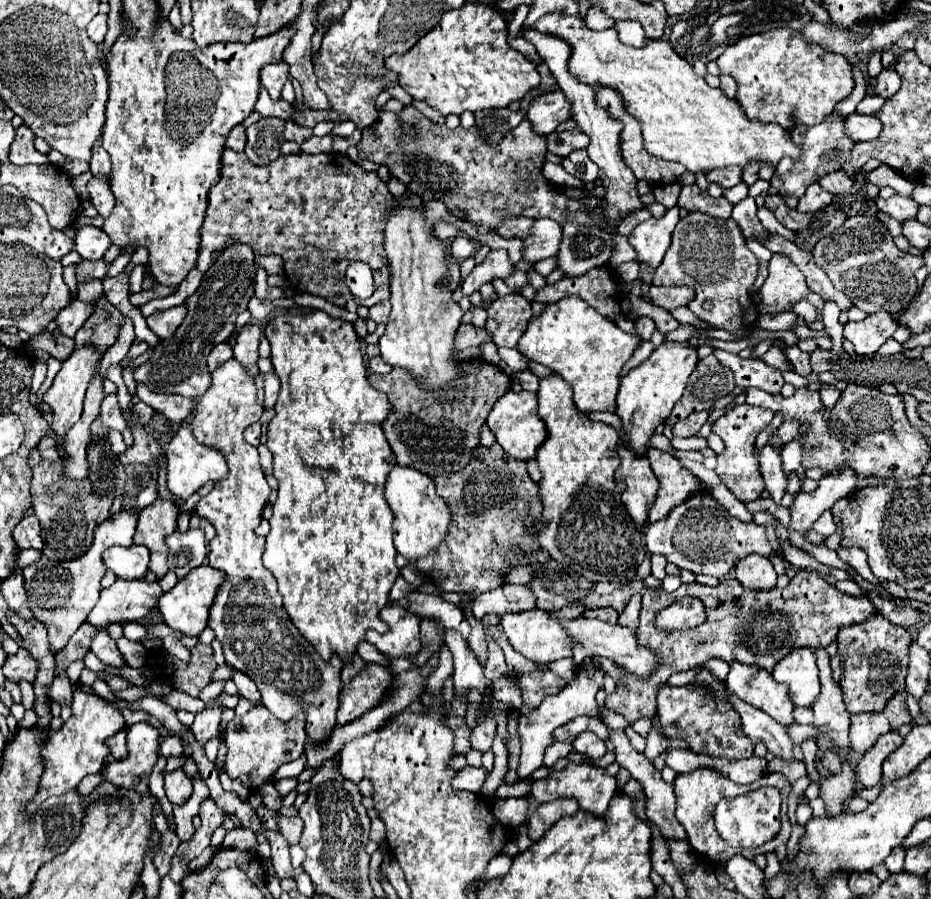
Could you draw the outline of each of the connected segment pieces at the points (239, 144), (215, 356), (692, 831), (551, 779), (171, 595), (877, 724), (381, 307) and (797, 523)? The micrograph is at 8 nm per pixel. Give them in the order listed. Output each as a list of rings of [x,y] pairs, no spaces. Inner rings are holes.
[[[237,125],[229,137],[227,137],[227,147],[233,149],[233,151],[243,151],[245,149],[245,143],[247,143],[247,135],[245,135],[245,127],[243,125]]]
[[[221,343],[221,345],[217,345],[217,347],[213,349],[213,353],[209,355],[207,365],[209,365],[211,371],[215,371],[221,363],[229,361],[231,357],[233,357],[233,349],[231,349],[231,345],[229,345],[229,343]]]
[[[697,769],[697,771],[685,773],[685,775],[677,775],[677,779],[675,779],[675,795],[677,795],[677,813],[675,815],[677,815],[679,823],[685,827],[687,841],[693,847],[693,851],[699,853],[699,855],[705,855],[713,865],[719,865],[717,869],[723,869],[725,863],[733,855],[743,855],[747,859],[753,859],[759,853],[775,851],[781,843],[785,843],[789,839],[789,833],[791,833],[791,823],[789,823],[789,817],[787,817],[787,797],[789,797],[789,791],[791,791],[791,785],[789,785],[789,781],[785,779],[783,773],[769,773],[769,775],[763,775],[759,781],[755,781],[751,785],[737,785],[737,783],[731,783],[729,779],[721,777],[721,773],[717,773],[713,769]],[[763,785],[777,787],[781,791],[781,797],[783,797],[783,805],[781,805],[780,809],[781,831],[779,831],[779,835],[773,841],[769,841],[769,843],[765,843],[765,845],[761,845],[757,849],[733,849],[733,847],[725,845],[725,841],[721,841],[721,837],[717,835],[715,825],[713,825],[713,809],[715,809],[715,805],[723,797],[749,793],[751,789],[757,789],[757,787],[763,787]]]
[[[569,763],[565,769],[553,771],[549,777],[545,777],[541,781],[535,781],[533,789],[531,789],[531,795],[535,797],[537,803],[547,803],[547,801],[553,801],[553,799],[559,799],[559,797],[573,797],[573,799],[579,801],[579,807],[583,811],[603,815],[607,811],[607,805],[609,805],[611,797],[615,795],[615,789],[617,789],[615,777],[607,775],[605,769],[589,765],[589,763],[579,763],[579,765]]]
[[[201,565],[201,567],[193,569],[193,573],[189,573],[189,577],[177,581],[177,585],[171,591],[167,591],[167,593],[163,593],[163,597],[159,597],[159,611],[165,619],[165,623],[173,631],[179,631],[179,633],[191,635],[191,637],[199,637],[201,631],[207,627],[209,609],[211,609],[215,595],[223,581],[225,581],[225,573],[221,573],[219,569],[213,569],[209,565]]]
[[[861,713],[851,717],[851,745],[857,757],[865,755],[875,741],[889,731],[889,723],[885,721],[883,713]]]
[[[385,301],[385,303],[377,303],[377,305],[369,307],[369,317],[371,317],[375,323],[387,323],[387,319],[389,319],[389,311],[391,311],[389,301]]]
[[[841,469],[829,477],[823,477],[815,491],[799,493],[795,497],[791,505],[789,527],[797,533],[807,533],[823,511],[831,509],[839,499],[847,497],[847,493],[853,491],[855,483],[857,477],[855,473],[849,473],[849,469]]]

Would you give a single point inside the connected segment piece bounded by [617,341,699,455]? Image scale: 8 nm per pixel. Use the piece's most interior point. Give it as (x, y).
(647, 393)

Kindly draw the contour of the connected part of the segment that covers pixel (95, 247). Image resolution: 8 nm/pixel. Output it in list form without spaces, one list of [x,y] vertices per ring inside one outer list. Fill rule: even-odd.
[[[85,225],[77,229],[75,249],[83,259],[101,259],[109,249],[109,245],[111,245],[111,239],[103,229],[93,225]]]

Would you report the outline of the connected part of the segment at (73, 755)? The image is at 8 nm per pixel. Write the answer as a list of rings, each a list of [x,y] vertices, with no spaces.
[[[75,689],[71,707],[73,707],[73,715],[69,717],[69,721],[65,721],[57,733],[49,733],[49,737],[43,745],[41,759],[43,759],[45,769],[39,779],[37,795],[27,805],[29,817],[33,817],[37,813],[39,805],[47,797],[65,795],[65,793],[77,789],[79,781],[85,775],[99,773],[105,763],[105,757],[109,755],[109,747],[105,745],[105,739],[113,737],[117,731],[125,729],[125,719],[121,715],[121,711],[113,703],[107,703],[105,699],[101,699],[97,695],[85,695],[81,689]]]

